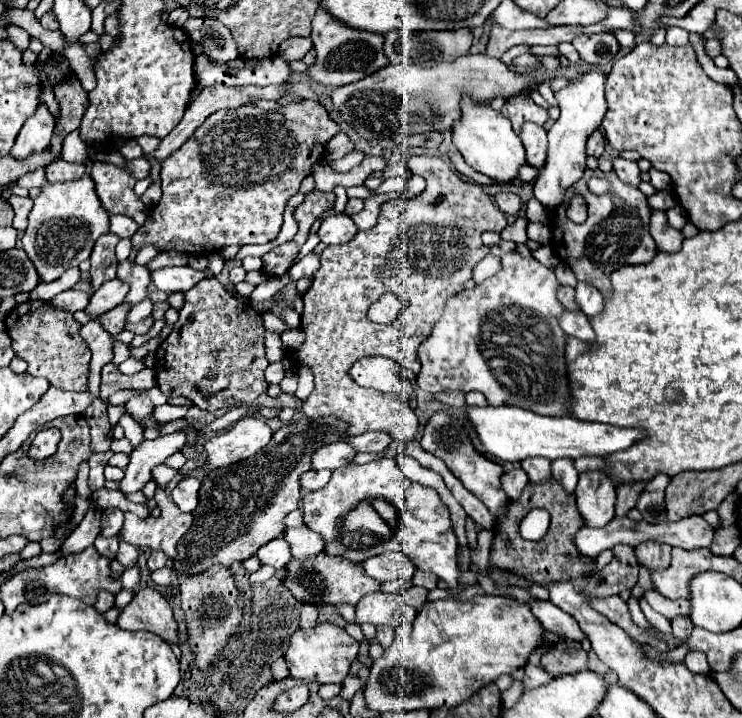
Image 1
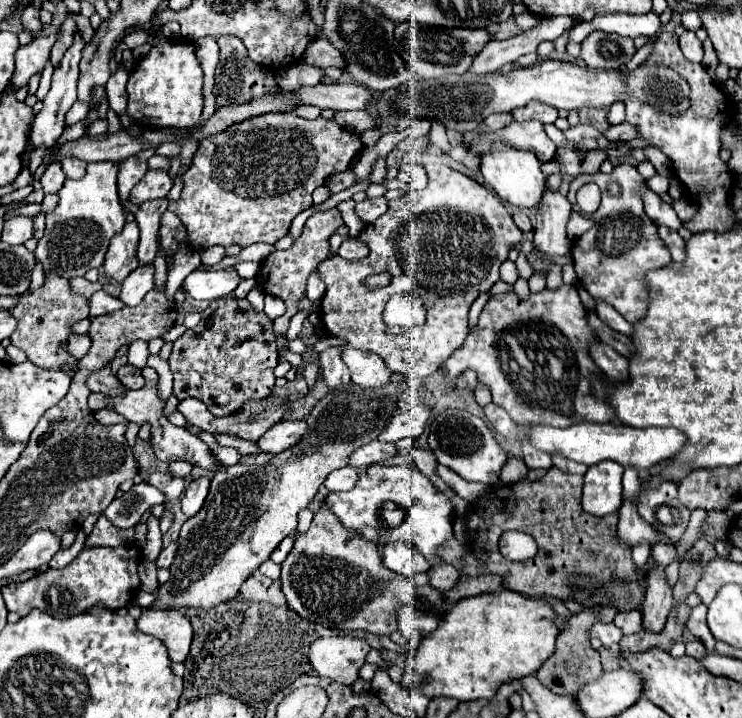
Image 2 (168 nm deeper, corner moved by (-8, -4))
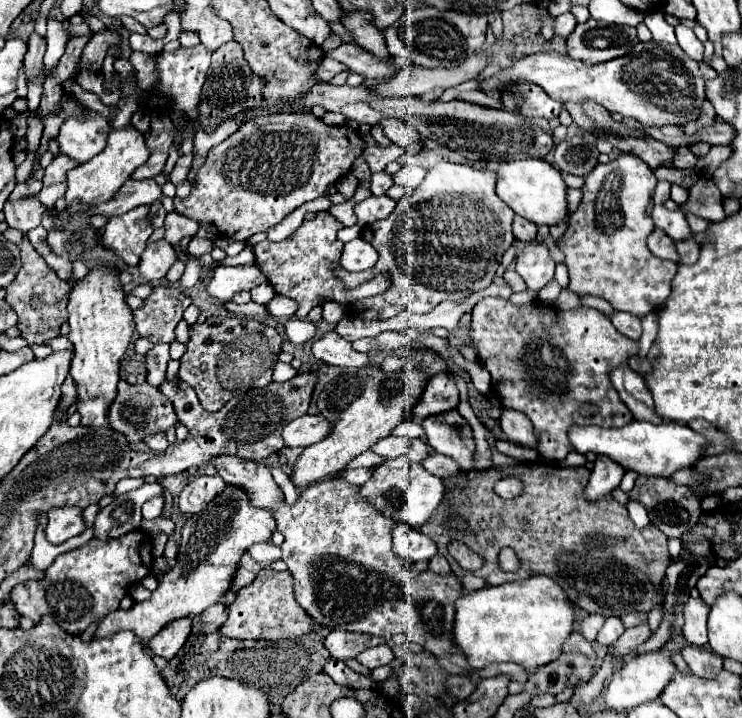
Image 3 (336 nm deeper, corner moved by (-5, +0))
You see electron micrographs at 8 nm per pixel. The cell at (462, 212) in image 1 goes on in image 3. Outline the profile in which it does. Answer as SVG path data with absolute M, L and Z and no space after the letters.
M450 162L436 164L426 174L424 182L396 204L394 212L388 218L374 222L372 246L380 256L376 266L372 270L358 272L358 274L336 268L338 278L342 278L346 286L364 284L378 274L390 276L388 290L384 290L378 296L352 304L348 312L350 314L356 312L358 318L368 318L368 320L388 320L406 308L410 308L412 312L430 312L442 300L460 300L470 296L472 292L486 288L496 274L502 254L514 242L514 234L512 234L514 212L496 196L494 188L496 188L496 172L492 170L476 170L472 166L450 164Z

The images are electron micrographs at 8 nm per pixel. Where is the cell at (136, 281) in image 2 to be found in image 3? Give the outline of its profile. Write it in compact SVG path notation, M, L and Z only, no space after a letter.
M164 238L158 242L152 242L144 252L142 252L142 260L138 264L140 268L140 276L154 282L158 278L164 278L166 270L170 270L170 266L178 260L178 252L174 250L174 246L170 246L170 242L166 242Z

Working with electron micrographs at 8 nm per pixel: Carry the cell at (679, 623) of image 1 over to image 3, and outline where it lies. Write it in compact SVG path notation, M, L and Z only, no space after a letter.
M686 644L680 654L686 660L688 668L694 672L694 676L714 678L722 670L722 658L718 654L706 650L706 648Z

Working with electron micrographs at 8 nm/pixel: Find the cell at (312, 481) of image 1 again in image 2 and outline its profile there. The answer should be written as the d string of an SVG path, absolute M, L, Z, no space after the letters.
M345 466L345 468L339 468L339 470L333 470L327 478L325 478L325 488L327 490L351 490L357 482L357 468L351 468L351 466Z

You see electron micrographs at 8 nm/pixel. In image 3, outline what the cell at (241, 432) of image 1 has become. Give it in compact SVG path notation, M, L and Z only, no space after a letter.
M306 414L306 416L300 416L300 418L292 420L290 424L286 424L282 438L288 448L294 448L294 446L316 444L322 438L326 438L326 434L330 434L330 422L326 422L326 418L322 418L322 414L316 414L316 416Z

